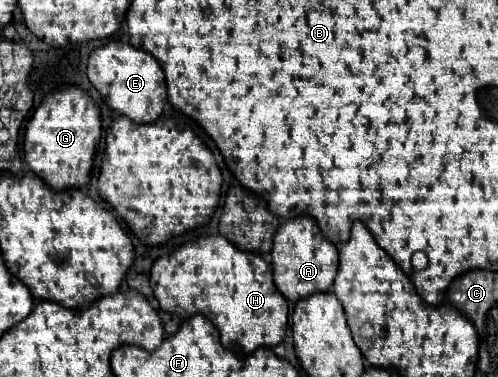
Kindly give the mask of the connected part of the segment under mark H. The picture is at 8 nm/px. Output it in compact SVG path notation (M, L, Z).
M207 235L191 245L179 247L171 257L159 257L151 267L149 283L163 311L177 315L183 321L193 315L203 315L219 329L223 347L237 357L247 357L259 347L275 347L285 339L287 301L273 283L271 265L257 253L243 253L235 249L225 237Z

